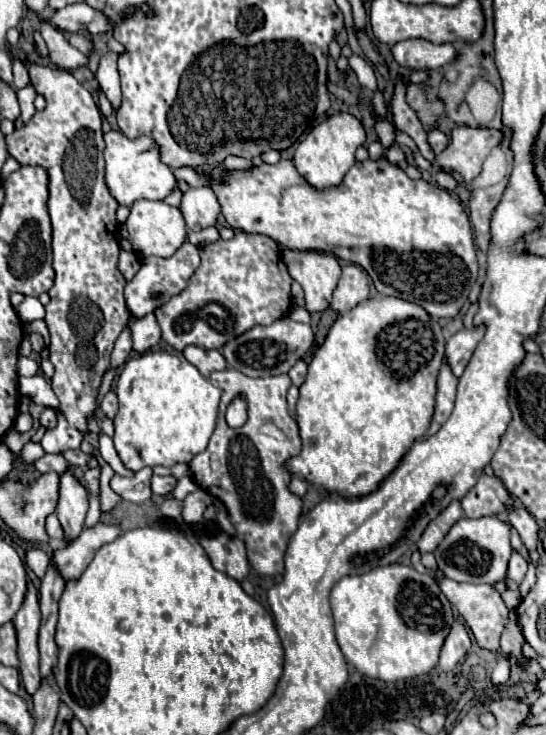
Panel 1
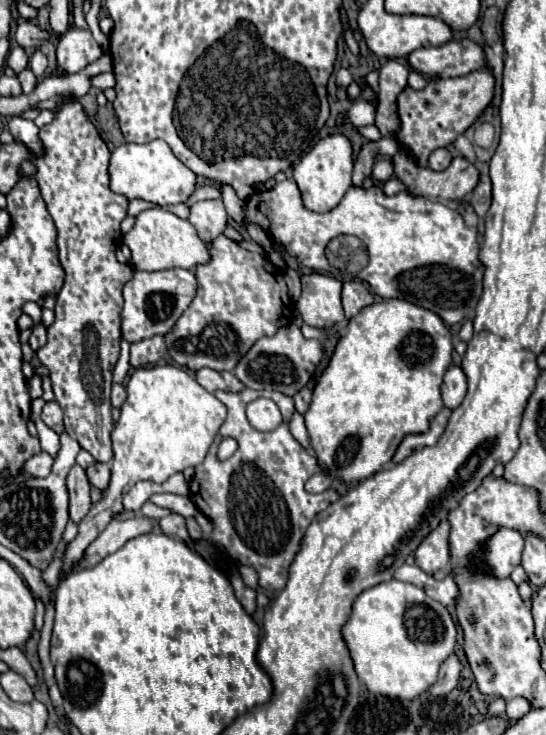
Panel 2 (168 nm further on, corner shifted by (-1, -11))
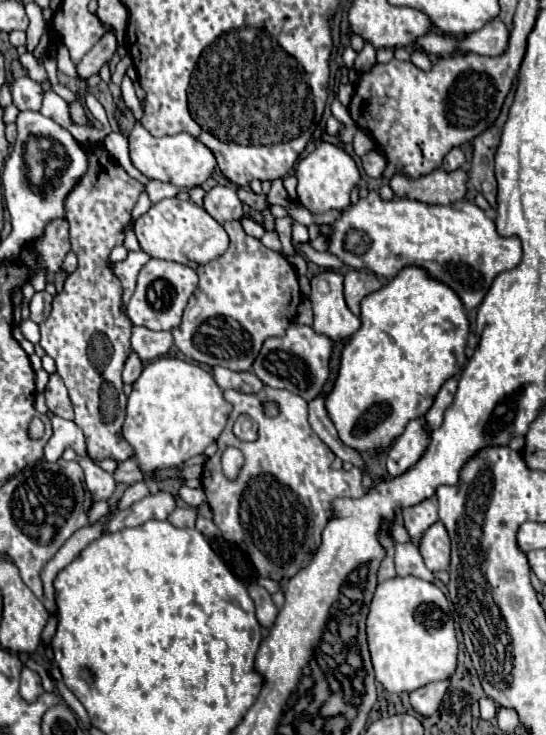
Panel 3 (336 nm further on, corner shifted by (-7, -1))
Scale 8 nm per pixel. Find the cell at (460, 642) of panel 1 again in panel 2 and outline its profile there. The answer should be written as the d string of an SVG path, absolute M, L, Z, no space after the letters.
M456 654L448 656L448 660L444 660L444 664L440 666L440 674L436 684L430 688L432 696L444 696L450 690L456 688L458 680L460 680L460 672L462 672L462 662Z

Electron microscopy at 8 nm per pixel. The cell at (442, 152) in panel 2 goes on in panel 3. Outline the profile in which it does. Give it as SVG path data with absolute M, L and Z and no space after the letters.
M452 148L452 150L446 154L442 168L444 168L446 172L454 172L454 170L462 168L462 166L464 166L464 162L466 162L466 158L464 158L464 152L462 152L460 148Z

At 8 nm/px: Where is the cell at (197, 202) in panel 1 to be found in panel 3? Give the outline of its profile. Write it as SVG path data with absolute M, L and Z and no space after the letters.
M220 184L206 194L204 210L220 224L228 220L240 220L244 216L244 204L240 202L236 190Z

